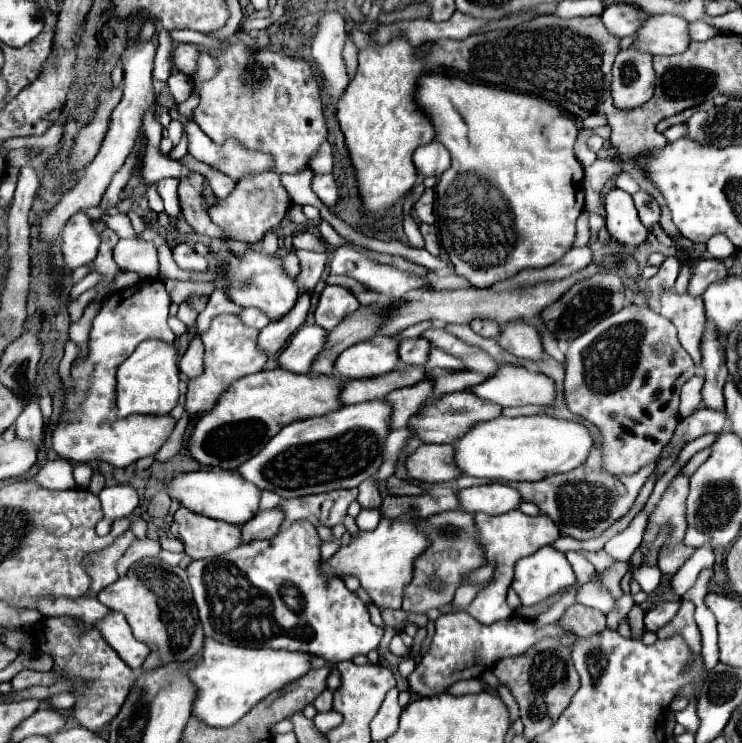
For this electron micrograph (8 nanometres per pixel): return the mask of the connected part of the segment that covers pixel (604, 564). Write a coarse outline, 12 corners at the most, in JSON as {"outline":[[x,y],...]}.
{"outline":[[603,549],[597,553],[583,553],[597,571],[605,571],[615,563]]}

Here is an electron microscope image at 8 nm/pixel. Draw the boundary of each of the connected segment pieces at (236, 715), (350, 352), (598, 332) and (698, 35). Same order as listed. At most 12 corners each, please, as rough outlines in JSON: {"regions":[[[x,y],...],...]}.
{"regions":[[[205,637],[191,717],[237,723],[309,671],[307,653]],[[371,337],[345,349],[333,374],[377,377],[397,367],[397,341]],[[623,307],[571,343],[565,403],[605,473],[659,457],[693,359]],[[705,21],[689,25],[693,41],[707,41],[719,35],[721,29],[705,25]]]}

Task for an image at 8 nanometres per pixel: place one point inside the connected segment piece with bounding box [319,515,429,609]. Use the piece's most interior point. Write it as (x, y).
(382, 559)

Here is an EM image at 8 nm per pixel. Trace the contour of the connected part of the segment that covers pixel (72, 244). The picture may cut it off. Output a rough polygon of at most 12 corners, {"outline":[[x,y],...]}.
{"outline":[[75,213],[63,229],[63,257],[81,267],[97,257],[93,219]]}

